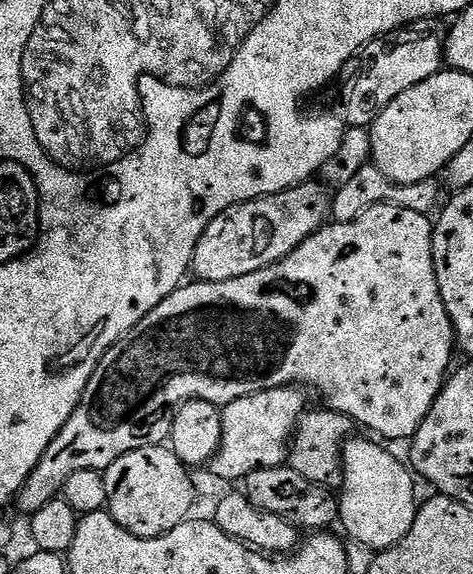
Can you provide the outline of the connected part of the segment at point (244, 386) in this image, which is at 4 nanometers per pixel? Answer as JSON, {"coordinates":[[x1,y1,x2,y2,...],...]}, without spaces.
{"coordinates":[[383,202,373,205,348,223,328,222,318,231,314,231,304,243,293,249,283,259,255,273,249,273,248,276,233,277,233,281,217,281,216,283,191,281,176,289,169,297,165,297,165,301,161,301,161,305,154,307,129,334,124,335,103,354,93,377,89,377,89,385,85,389,83,400,71,414,69,421,65,421,61,433,57,433,49,449,45,449,37,469,33,469,33,473,27,478,27,484,19,492,17,504,19,503,20,509,27,511,26,513,34,513,37,509,41,509,41,505,56,499,62,492,65,481,69,481,69,477,73,477,73,473,81,469,93,467,97,471,104,472,109,465,113,465,113,461,117,461,117,457,125,457,125,453,133,449,166,444,171,438,171,426,177,409,190,399,209,401,222,409,227,404,258,391,302,385,304,388,312,387,313,390,320,391,324,401,327,402,324,404,330,410,349,416,352,424,359,426,360,423,361,426,368,427,372,431,368,431,372,436,383,441,388,441,387,439,410,441,417,433,417,429,421,429,421,421,425,421,425,413,433,409,433,401,438,397,439,390,443,388,445,376,453,367,451,354,456,354,457,351,455,330,445,307,445,301,441,301,441,289,437,285,431,244,432,234,433,223,426,214,413,212,412,209,403,208,396,203]]}

